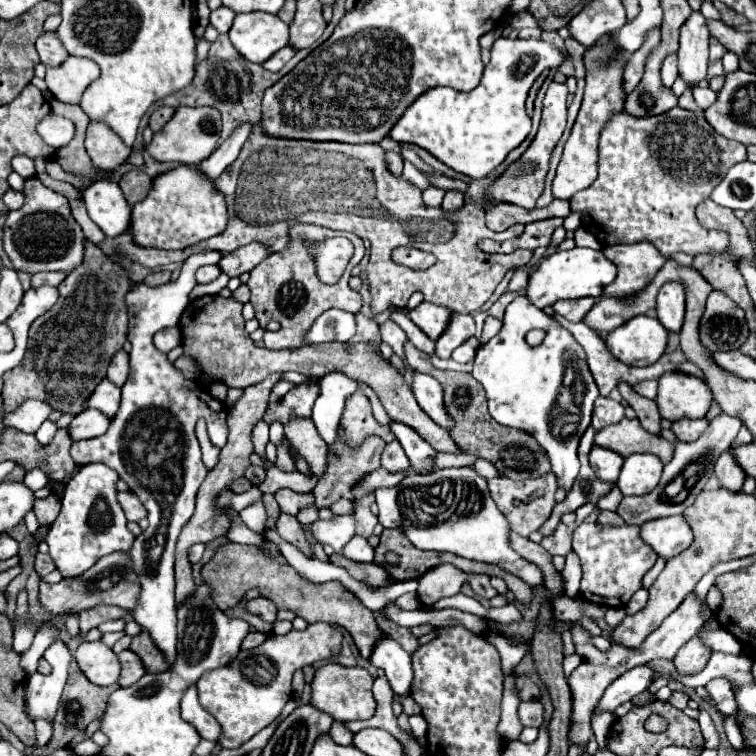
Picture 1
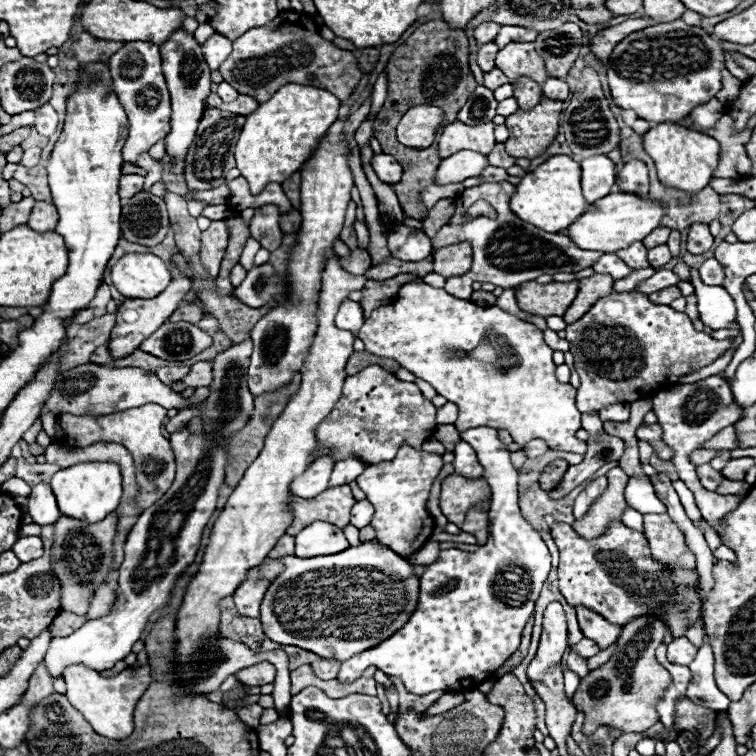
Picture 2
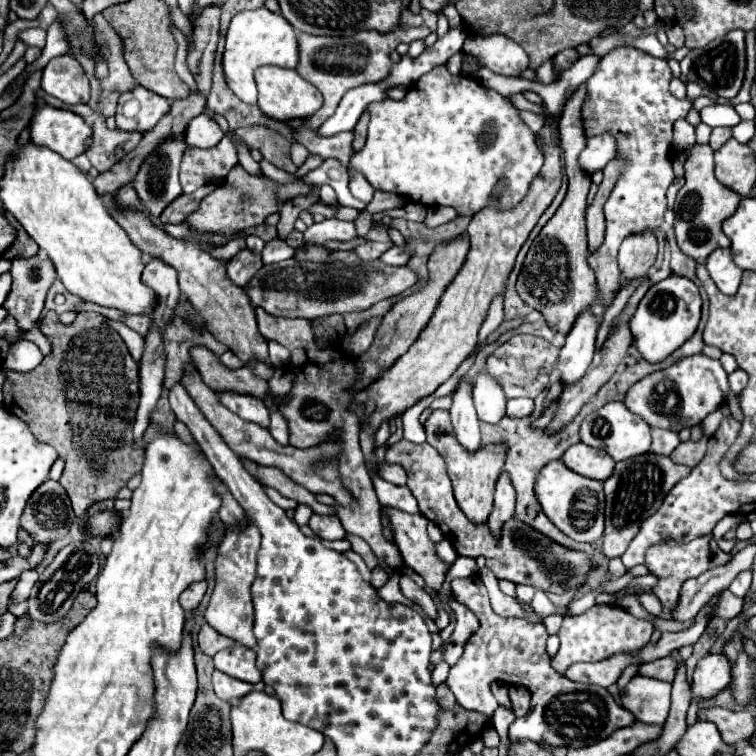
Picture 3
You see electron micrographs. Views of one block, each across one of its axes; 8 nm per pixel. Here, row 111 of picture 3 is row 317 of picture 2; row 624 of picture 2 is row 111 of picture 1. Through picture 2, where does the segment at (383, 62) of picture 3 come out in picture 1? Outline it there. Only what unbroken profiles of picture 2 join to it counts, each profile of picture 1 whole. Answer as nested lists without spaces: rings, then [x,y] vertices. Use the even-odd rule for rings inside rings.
[[[180,106],[170,122],[154,134],[152,142],[144,146],[144,150],[156,160],[156,162],[180,162],[180,164],[190,164],[196,166],[204,158],[208,158],[222,132],[222,118],[216,108],[204,106],[204,108],[190,108],[190,106]]]

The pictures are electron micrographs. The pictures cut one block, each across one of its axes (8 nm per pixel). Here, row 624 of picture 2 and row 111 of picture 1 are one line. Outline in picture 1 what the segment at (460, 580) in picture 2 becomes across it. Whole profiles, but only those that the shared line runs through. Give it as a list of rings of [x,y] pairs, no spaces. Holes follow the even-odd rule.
[[[502,36],[494,42],[492,60],[486,64],[484,76],[474,90],[426,90],[404,110],[388,136],[400,144],[408,142],[428,150],[440,162],[468,178],[486,178],[530,134],[532,120],[526,114],[524,100],[532,82],[546,68],[558,68],[564,58],[564,52],[550,42]]]

